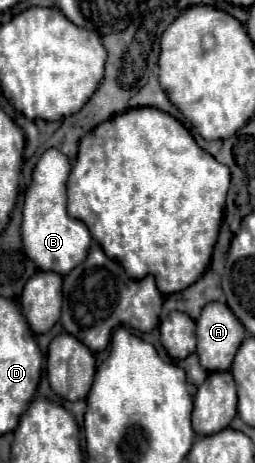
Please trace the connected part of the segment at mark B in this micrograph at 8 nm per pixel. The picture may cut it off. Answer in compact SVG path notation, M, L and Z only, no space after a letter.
M48 149L32 177L32 185L24 195L22 207L22 243L26 255L42 269L54 271L58 275L68 275L74 267L78 267L86 259L86 251L90 249L92 237L88 227L82 221L72 219L66 213L66 179L70 175L70 161L58 149Z

